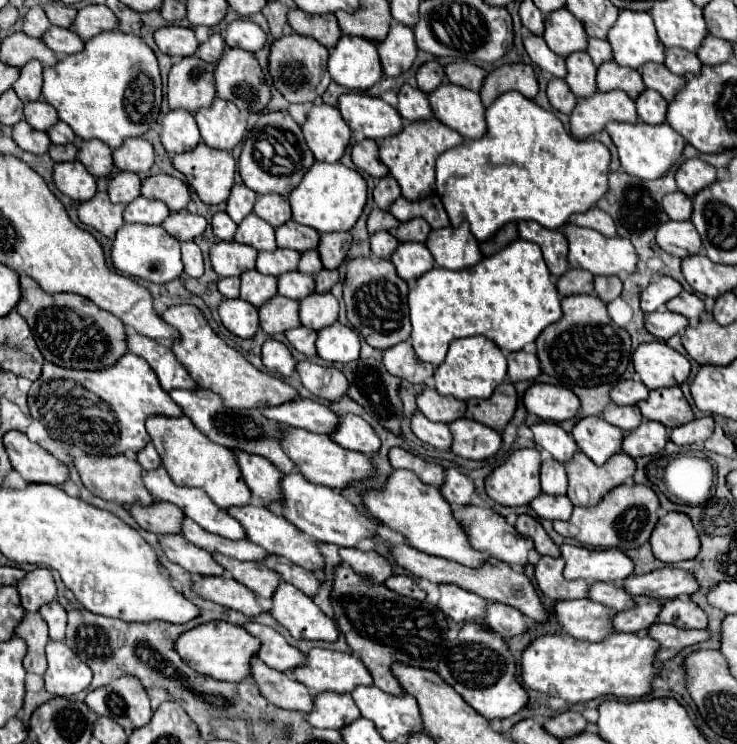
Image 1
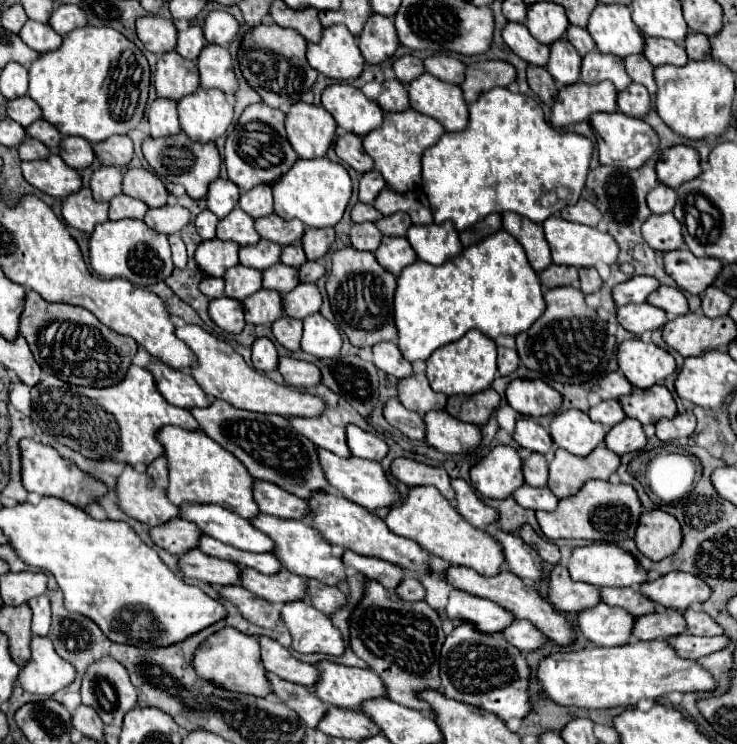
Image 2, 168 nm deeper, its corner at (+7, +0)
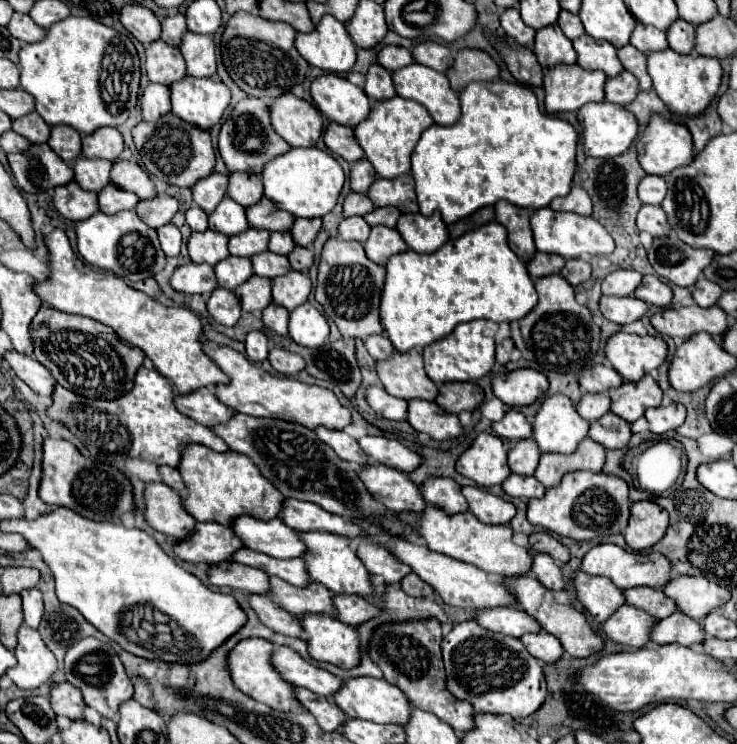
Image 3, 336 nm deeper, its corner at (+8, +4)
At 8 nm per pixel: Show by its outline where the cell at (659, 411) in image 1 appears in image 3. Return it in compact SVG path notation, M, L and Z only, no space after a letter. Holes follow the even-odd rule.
M644 375L638 383L624 381L620 387L610 389L608 395L612 401L610 411L628 423L640 419L648 407L662 405L662 389L650 375Z

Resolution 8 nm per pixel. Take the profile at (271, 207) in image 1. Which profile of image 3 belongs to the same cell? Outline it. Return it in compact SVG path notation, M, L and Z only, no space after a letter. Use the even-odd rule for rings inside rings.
M236 171L228 177L228 197L232 197L236 203L248 207L254 205L256 201L262 199L262 183L260 183L260 175L254 173L242 173Z

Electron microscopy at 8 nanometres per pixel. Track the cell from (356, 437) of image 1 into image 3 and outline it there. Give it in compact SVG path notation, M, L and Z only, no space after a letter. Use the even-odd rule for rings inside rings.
M362 437L358 443L360 443L362 451L374 463L382 463L386 467L392 467L392 469L398 469L398 471L404 471L404 473L412 473L424 461L422 455L418 455L416 451L404 447L396 439L388 439L388 437Z

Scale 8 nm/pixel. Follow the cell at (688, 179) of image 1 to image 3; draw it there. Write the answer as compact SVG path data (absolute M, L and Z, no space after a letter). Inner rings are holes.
M654 113L636 143L638 163L648 175L668 175L694 157L692 135L684 123Z

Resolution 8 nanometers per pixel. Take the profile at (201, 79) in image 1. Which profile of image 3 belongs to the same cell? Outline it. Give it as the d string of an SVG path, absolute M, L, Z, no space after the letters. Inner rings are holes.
M162 39L146 45L146 75L152 83L170 85L186 75L186 63L178 47L164 43Z

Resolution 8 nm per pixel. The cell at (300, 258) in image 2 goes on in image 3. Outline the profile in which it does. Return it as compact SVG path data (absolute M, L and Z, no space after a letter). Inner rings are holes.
M270 233L270 241L268 241L268 249L272 253L278 253L278 255L288 255L292 251L294 243L292 243L292 237L290 233Z

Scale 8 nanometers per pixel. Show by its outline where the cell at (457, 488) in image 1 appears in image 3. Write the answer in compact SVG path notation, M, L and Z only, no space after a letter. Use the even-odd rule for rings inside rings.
M464 487L464 497L470 503L470 513L474 513L482 523L490 525L508 525L516 515L516 509L510 501L496 497L478 487Z

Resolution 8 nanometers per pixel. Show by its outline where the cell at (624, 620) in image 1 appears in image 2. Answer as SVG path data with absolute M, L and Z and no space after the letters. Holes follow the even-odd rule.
M657 609L649 615L641 615L633 623L633 639L667 639L685 631L685 619L677 609Z

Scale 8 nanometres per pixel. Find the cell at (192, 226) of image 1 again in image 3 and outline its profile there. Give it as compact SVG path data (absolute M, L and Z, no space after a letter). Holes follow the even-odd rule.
M156 195L152 199L144 199L136 205L138 217L152 229L158 229L172 221L178 211L178 201L170 195Z

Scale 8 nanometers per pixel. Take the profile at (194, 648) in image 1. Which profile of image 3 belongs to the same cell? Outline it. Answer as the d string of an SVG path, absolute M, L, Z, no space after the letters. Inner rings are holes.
M244 639L240 641L234 651L228 657L228 665L230 665L230 675L236 683L236 687L240 691L244 691L246 695L250 695L252 699L266 703L268 707L282 711L282 713L290 713L294 711L300 703L296 699L294 693L294 685L290 685L288 681L282 679L282 675L274 669L272 665L272 653L274 653L274 645L266 639Z

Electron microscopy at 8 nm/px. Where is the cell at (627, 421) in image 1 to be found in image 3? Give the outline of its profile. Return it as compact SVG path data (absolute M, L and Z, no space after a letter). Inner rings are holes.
M584 393L582 399L576 403L576 411L586 421L596 421L600 415L610 411L610 399L608 393Z

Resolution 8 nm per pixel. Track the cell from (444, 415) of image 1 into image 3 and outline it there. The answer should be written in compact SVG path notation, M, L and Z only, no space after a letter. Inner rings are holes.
M418 349L406 353L394 353L384 361L376 361L376 373L382 387L400 399L428 399L434 401L438 387L426 375L422 367L422 355Z

